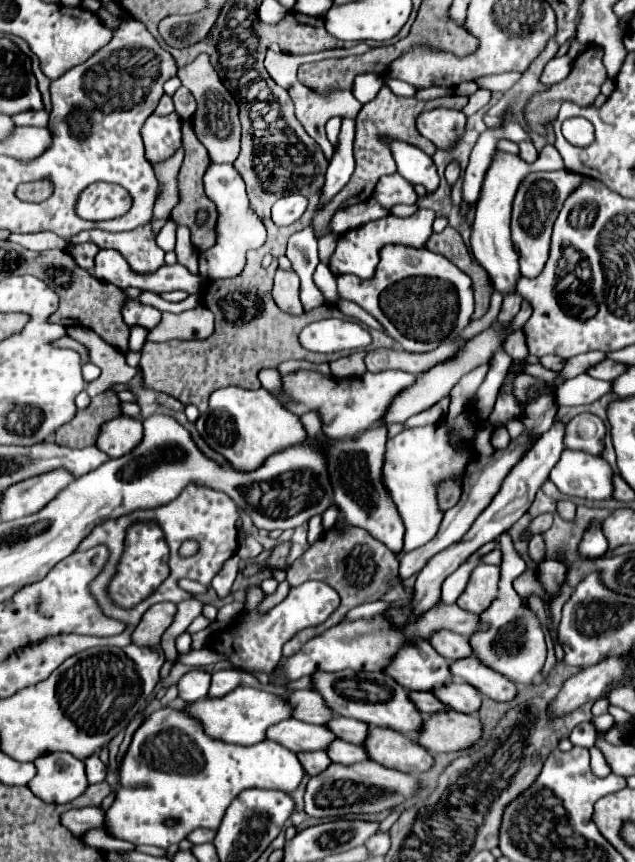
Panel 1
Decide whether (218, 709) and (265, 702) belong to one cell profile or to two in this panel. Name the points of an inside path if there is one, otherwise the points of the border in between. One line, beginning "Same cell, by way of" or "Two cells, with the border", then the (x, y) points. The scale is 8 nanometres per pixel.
Same cell, by way of (229, 702)

